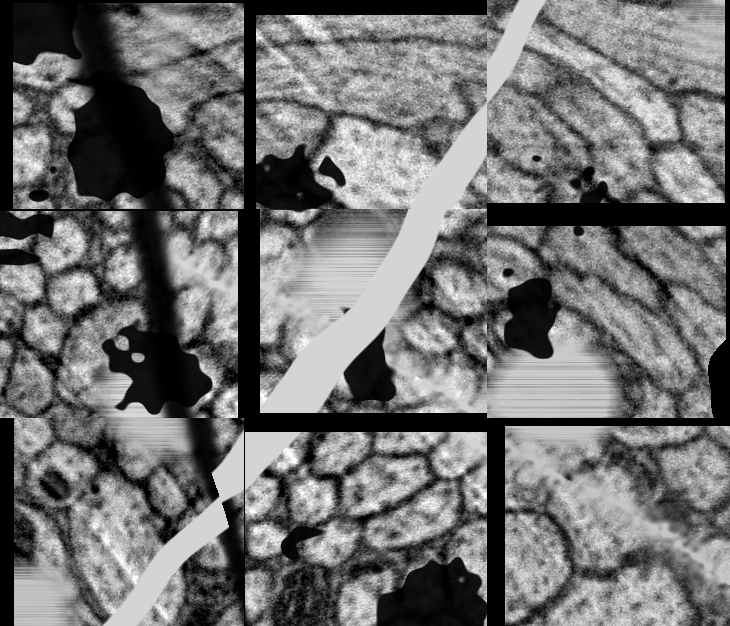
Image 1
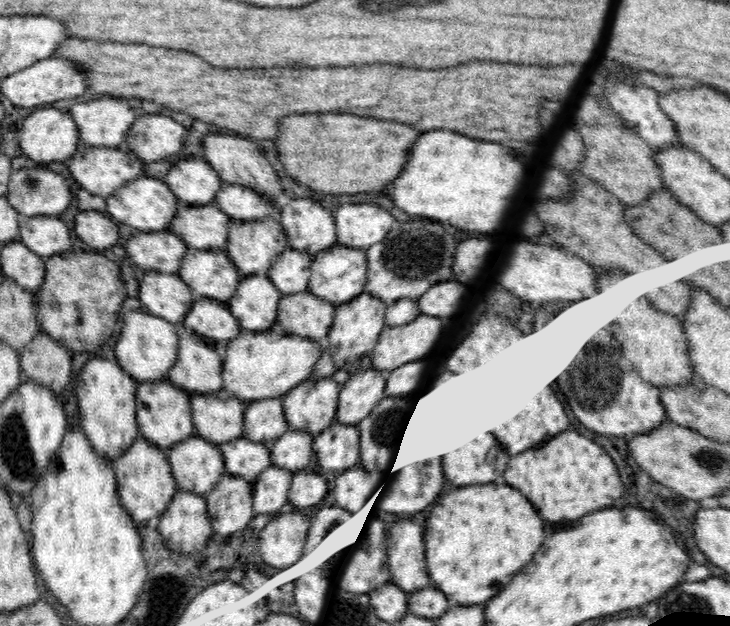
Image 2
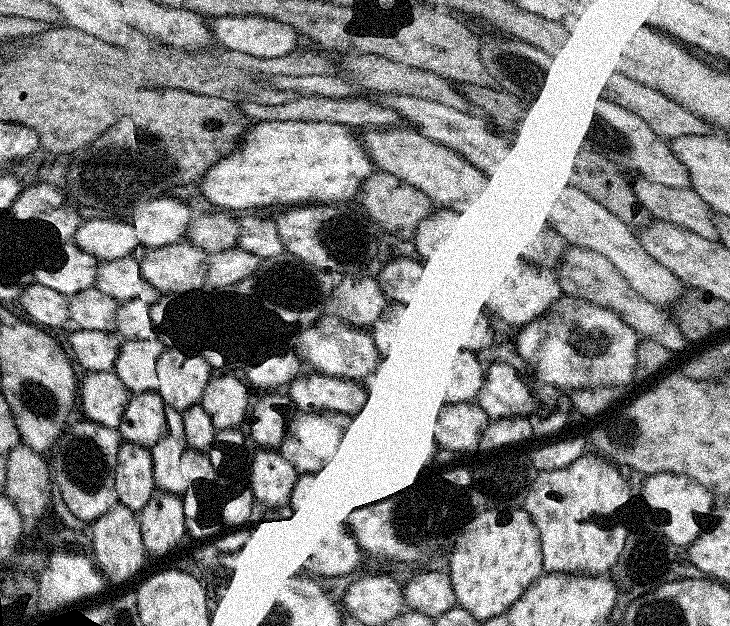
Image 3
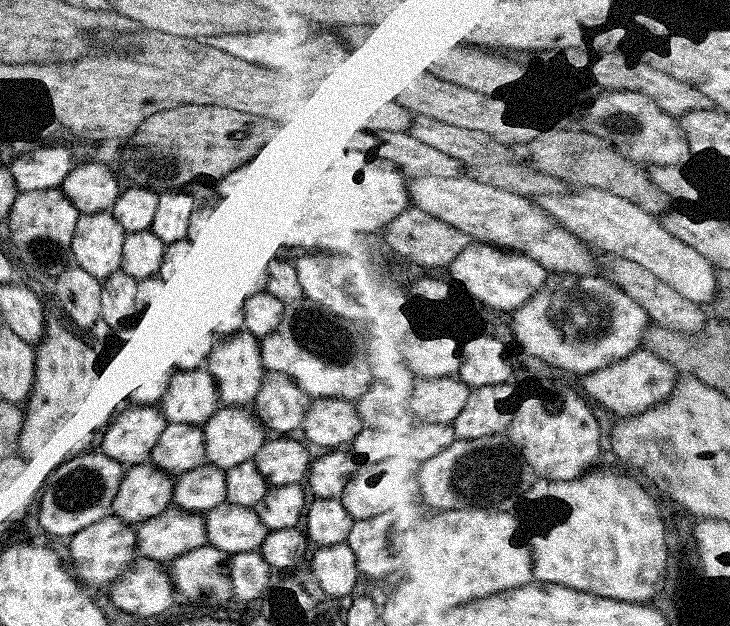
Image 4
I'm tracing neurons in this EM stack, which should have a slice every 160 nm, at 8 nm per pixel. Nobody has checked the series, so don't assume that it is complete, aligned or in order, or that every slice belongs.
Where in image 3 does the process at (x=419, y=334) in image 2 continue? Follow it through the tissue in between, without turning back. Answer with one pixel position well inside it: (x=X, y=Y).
(x=335, y=348)

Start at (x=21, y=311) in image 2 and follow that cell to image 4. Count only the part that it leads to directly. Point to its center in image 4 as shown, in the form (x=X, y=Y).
(x=1, y=425)

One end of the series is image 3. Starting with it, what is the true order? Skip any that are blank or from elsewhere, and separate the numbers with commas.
3, 4, 1, 2

